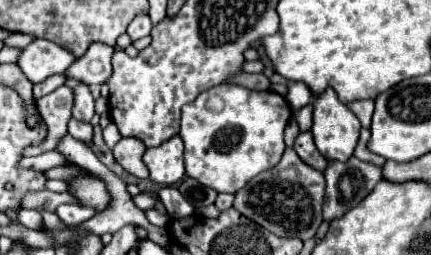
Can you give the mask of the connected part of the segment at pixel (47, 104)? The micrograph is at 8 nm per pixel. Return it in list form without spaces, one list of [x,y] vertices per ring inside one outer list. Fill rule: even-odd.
[[[61,86],[55,92],[37,100],[39,112],[43,120],[49,124],[45,142],[39,146],[29,146],[23,152],[23,157],[32,157],[56,149],[63,136],[67,136],[67,122],[71,120],[73,106],[73,90],[69,86]]]

